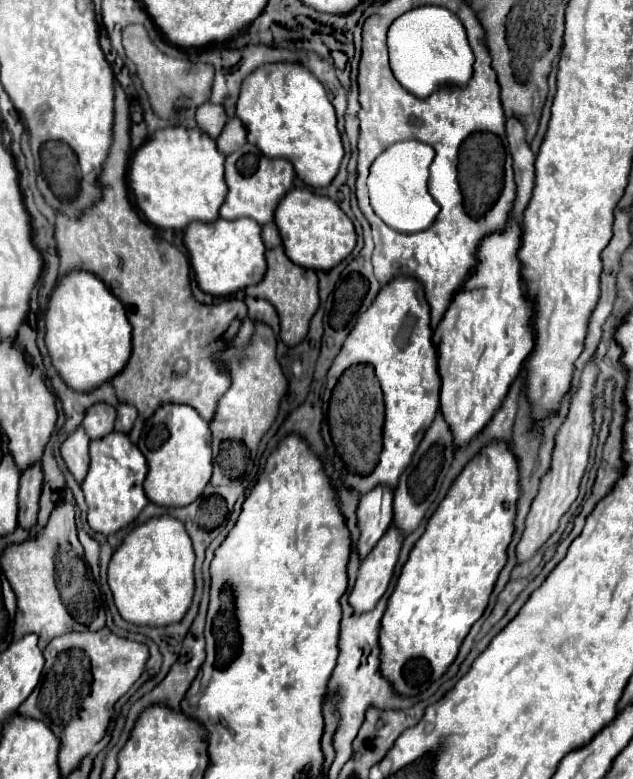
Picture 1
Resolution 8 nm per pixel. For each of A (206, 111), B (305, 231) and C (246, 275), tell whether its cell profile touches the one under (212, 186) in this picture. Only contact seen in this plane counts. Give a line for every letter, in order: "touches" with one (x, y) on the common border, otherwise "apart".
A: touches (204, 131)
B: apart
C: touches (200, 221)

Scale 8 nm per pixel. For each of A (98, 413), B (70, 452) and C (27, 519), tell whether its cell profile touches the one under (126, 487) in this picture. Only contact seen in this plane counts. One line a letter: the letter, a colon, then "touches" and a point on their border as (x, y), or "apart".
A: touches (103, 436)
B: touches (89, 461)
C: apart

